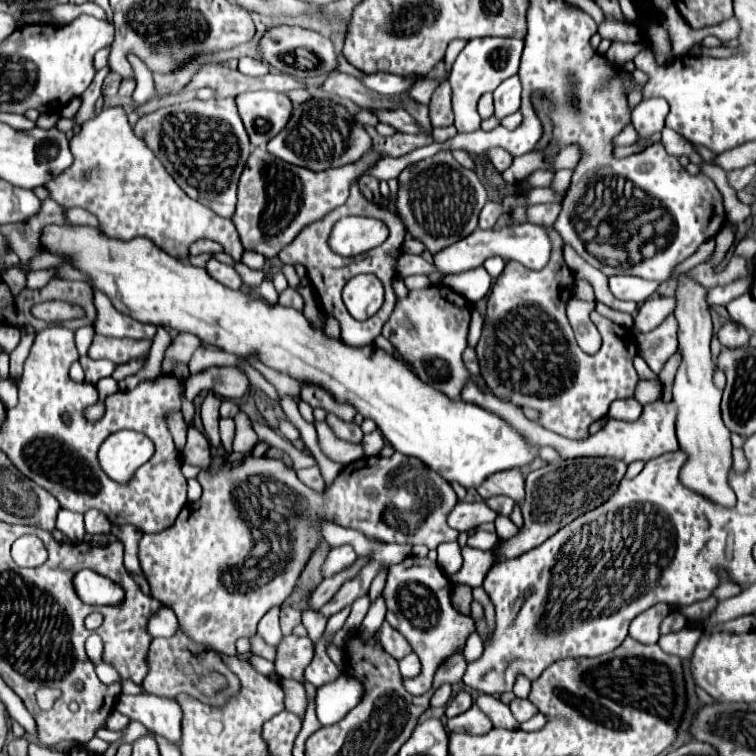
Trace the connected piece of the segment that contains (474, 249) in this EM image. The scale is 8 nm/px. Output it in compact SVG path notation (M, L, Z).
M519 225L513 229L501 227L501 229L491 229L491 231L483 231L483 229L475 229L471 235L467 235L465 239L445 247L443 251L433 255L433 265L437 267L437 271L449 275L449 273L463 273L469 269L479 267L487 257L491 255L499 255L505 261L515 259L521 265L525 265L527 269L543 269L543 265L547 265L549 255L551 255L551 241L549 235L545 233L545 229L537 227L537 225Z

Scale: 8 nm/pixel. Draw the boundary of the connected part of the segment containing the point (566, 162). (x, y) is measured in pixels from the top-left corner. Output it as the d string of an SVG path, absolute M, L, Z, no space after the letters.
M573 143L573 145L567 145L565 149L561 149L561 153L555 157L555 171L557 169L573 169L581 159L581 149Z

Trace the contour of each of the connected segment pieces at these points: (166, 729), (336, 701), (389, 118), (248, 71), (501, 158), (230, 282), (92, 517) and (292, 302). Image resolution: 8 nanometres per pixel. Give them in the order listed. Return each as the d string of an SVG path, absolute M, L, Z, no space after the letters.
M149 693L141 695L121 694L115 703L115 709L127 715L129 719L141 721L153 735L165 737L171 743L179 743L181 739L181 711L175 705L175 699L157 697Z
M341 675L335 683L327 683L317 689L317 717L321 725L331 725L343 719L355 703L359 703L361 685L355 679Z
M371 109L379 123L387 123L391 127L395 127L401 133L419 133L419 125L411 119L411 115L405 109L393 109L393 111L375 111Z
M241 57L239 59L239 71L245 73L245 75L265 75L269 71L267 63L259 61L259 59L253 59L253 57Z
M499 147L489 149L489 155L491 155L491 163L493 163L493 165L495 165L499 171L509 169L509 165L513 163L511 153L509 153L509 151L505 151L505 149L499 149Z
M211 259L211 261L207 263L207 271L209 271L209 275L211 275L213 279L217 279L219 283L223 283L223 285L229 287L229 289L241 289L241 285L243 285L239 273L237 273L233 267L219 263L217 259Z
M87 511L85 515L85 531L91 535L101 535L109 533L109 521L105 515L99 515L99 511Z
M287 287L283 293L279 293L279 303L285 305L285 307L295 307L295 309L303 309L303 297L297 289L293 287Z

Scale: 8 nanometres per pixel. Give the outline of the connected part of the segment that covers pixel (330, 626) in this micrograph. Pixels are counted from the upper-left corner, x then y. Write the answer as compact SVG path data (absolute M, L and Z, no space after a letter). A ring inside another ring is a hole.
M349 607L347 609L343 609L343 611L339 611L337 615L333 615L333 617L329 617L329 621L327 621L327 627L325 627L325 637L329 639L331 635L335 635L341 627L343 627L343 623L345 623L345 619L349 617Z

